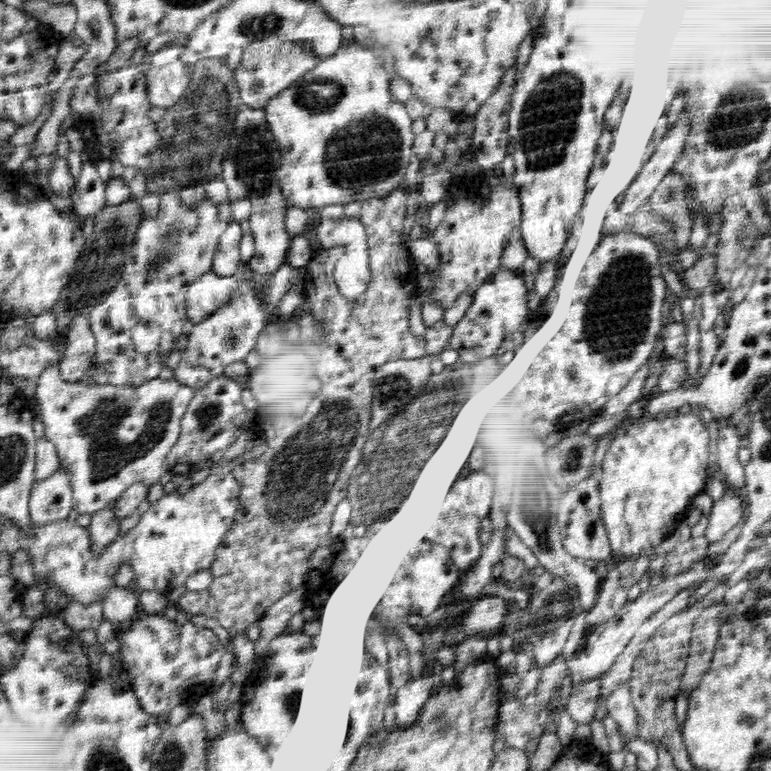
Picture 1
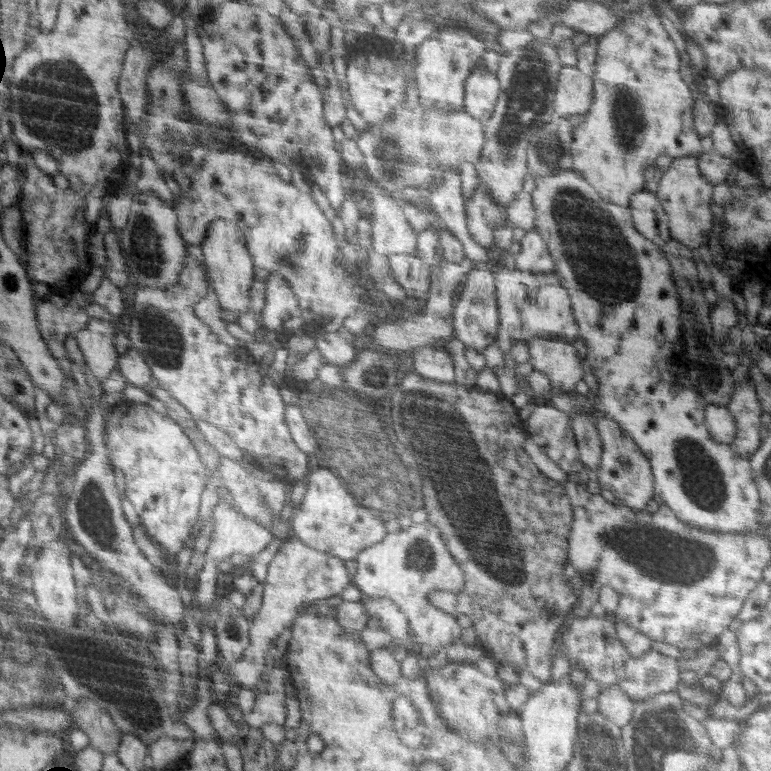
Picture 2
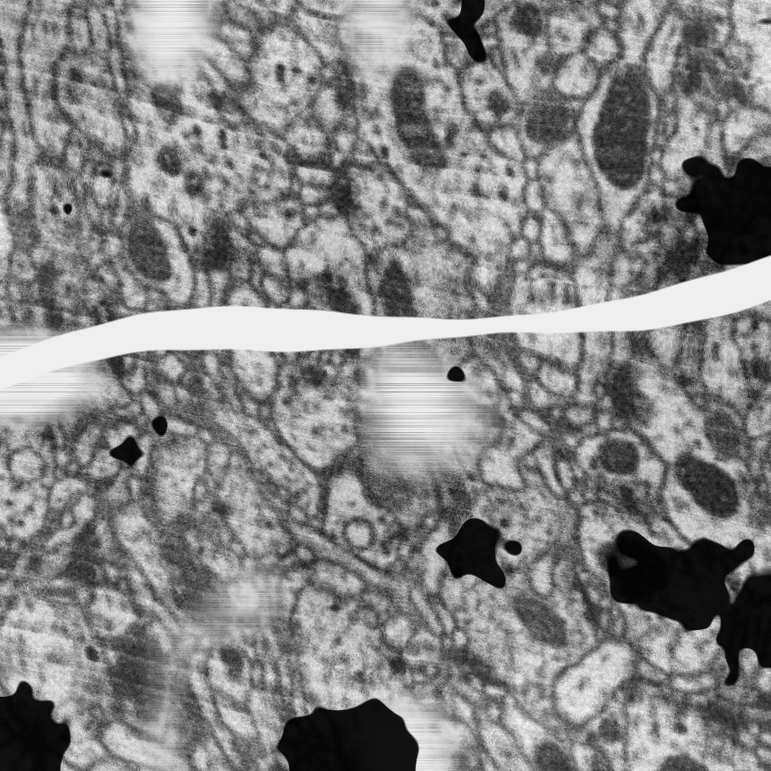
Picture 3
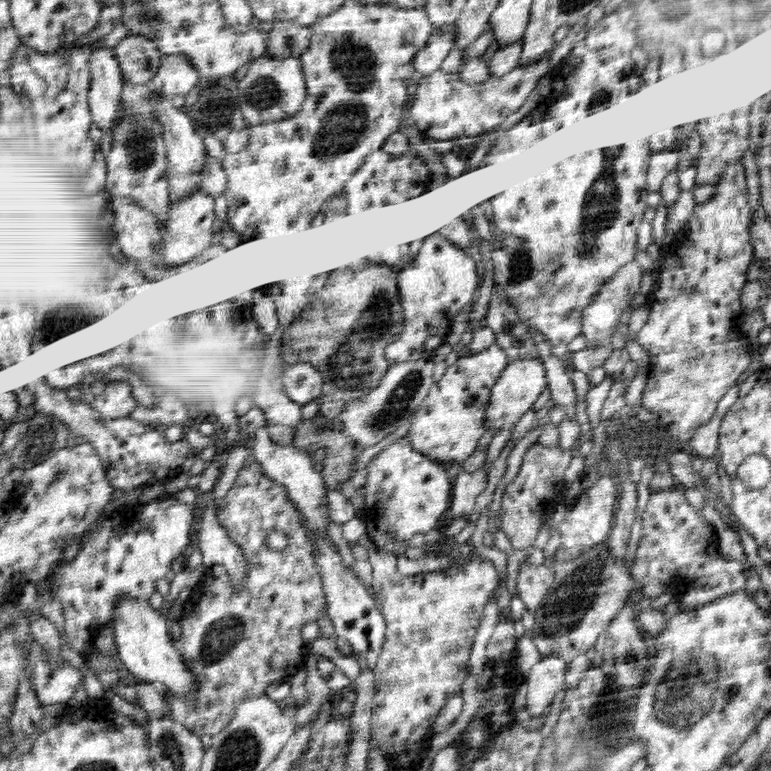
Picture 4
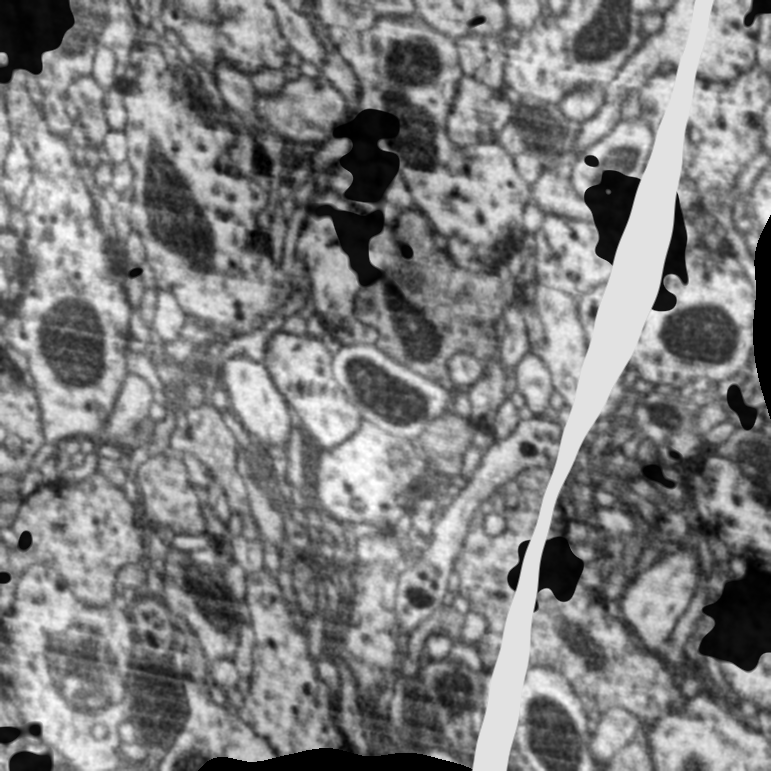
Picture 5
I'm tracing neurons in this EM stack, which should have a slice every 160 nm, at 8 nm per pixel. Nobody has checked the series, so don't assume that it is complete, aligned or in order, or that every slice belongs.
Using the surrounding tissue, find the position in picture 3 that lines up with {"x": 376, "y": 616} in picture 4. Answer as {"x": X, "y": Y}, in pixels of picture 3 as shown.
{"x": 402, "y": 621}

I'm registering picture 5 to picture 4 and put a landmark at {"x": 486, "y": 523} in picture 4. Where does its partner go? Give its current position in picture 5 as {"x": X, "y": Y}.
{"x": 269, "y": 509}

